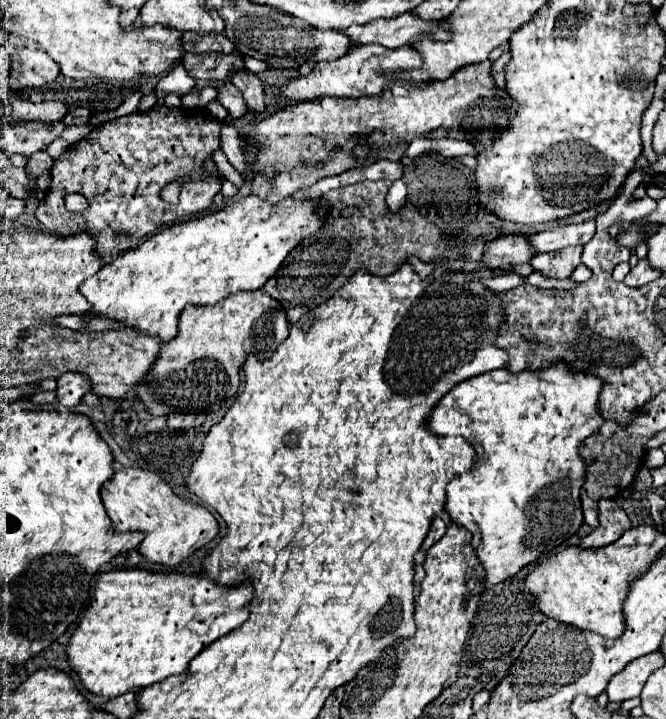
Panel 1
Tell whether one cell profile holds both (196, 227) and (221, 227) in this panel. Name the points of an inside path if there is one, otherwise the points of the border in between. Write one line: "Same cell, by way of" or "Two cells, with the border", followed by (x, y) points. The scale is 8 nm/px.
Same cell, by way of (209, 229)

